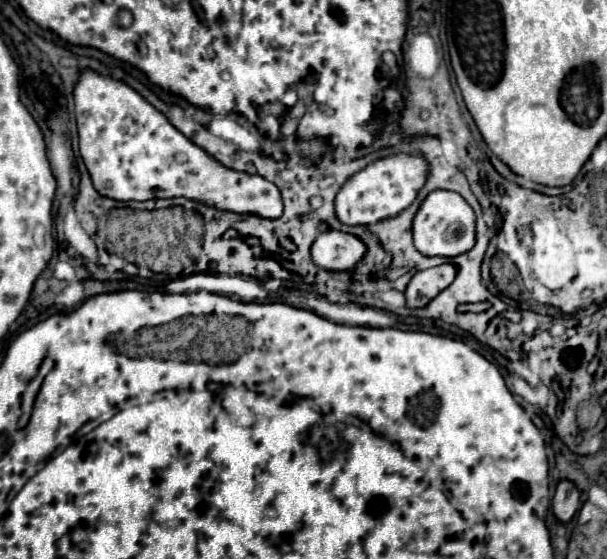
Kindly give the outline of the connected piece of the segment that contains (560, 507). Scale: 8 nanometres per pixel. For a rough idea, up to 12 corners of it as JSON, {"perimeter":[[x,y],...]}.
{"perimeter":[[572,481],[558,483],[552,509],[570,521],[580,509],[580,491]]}

